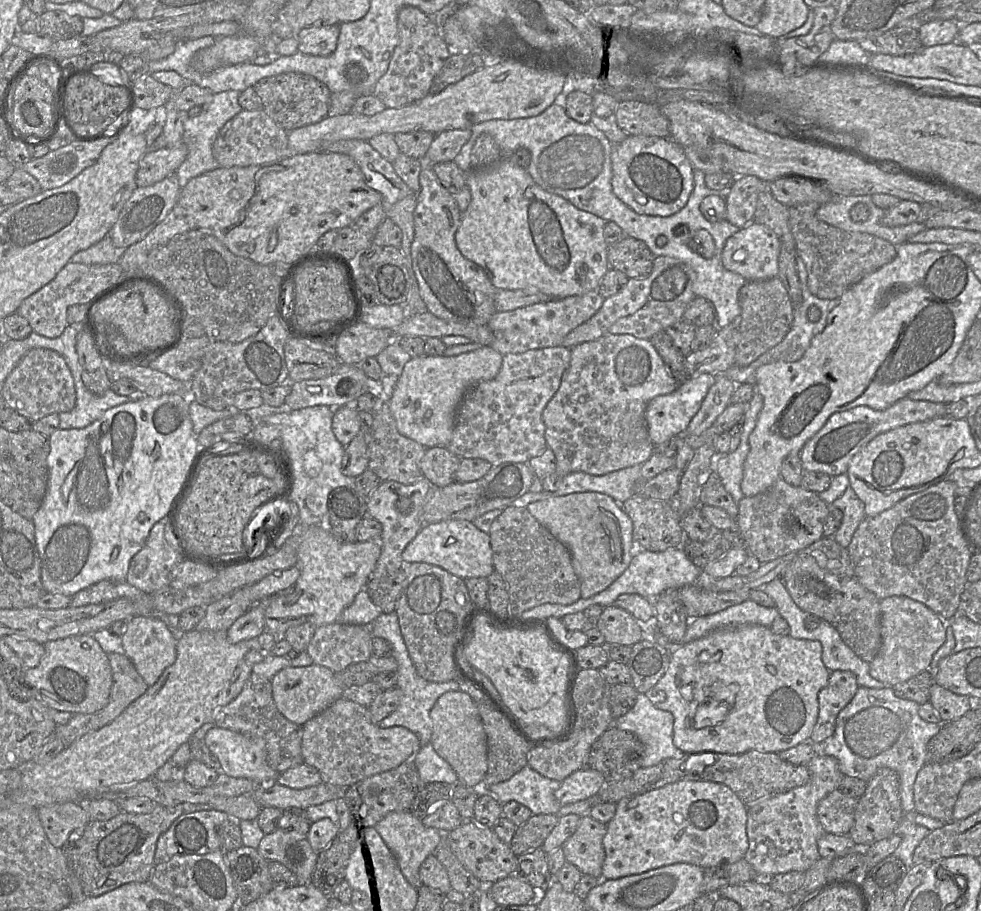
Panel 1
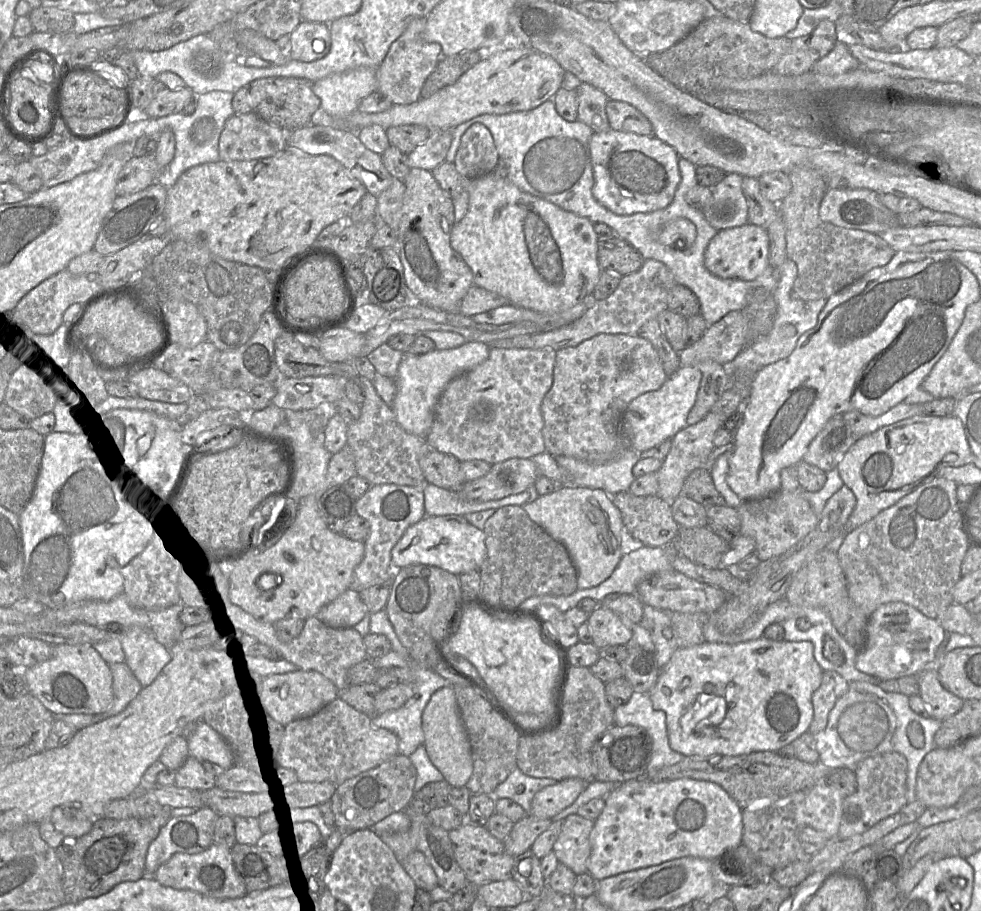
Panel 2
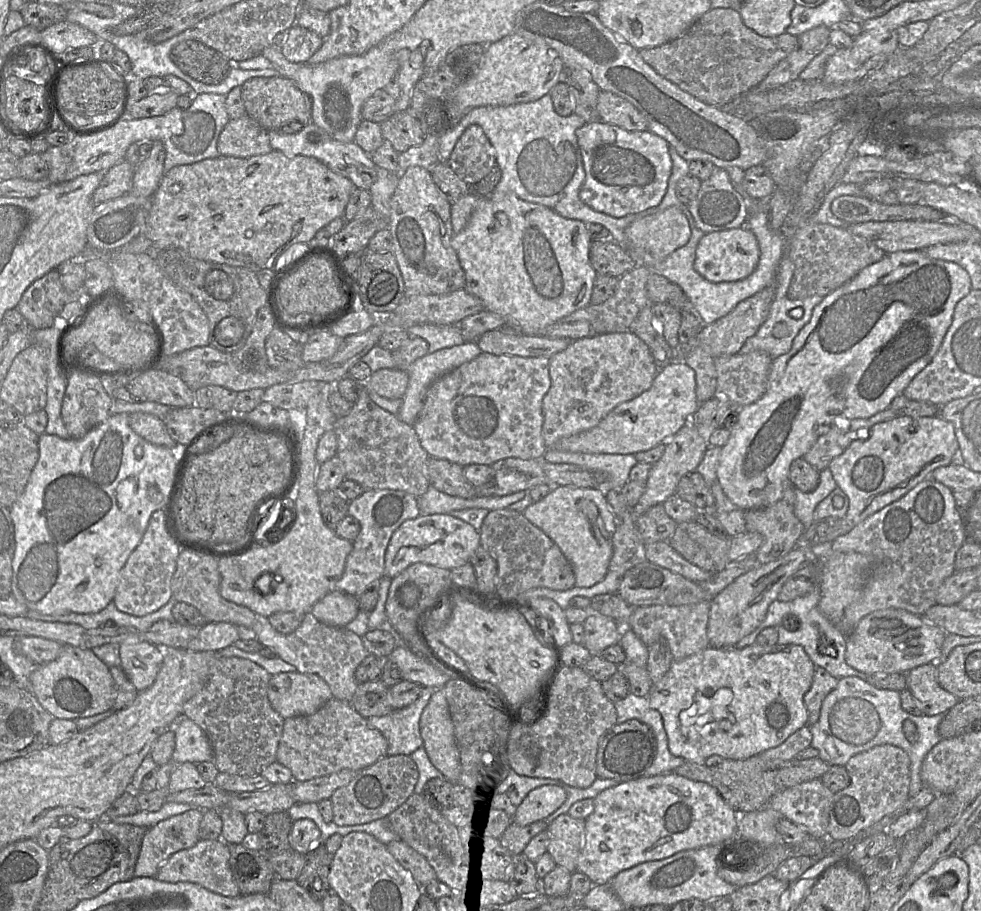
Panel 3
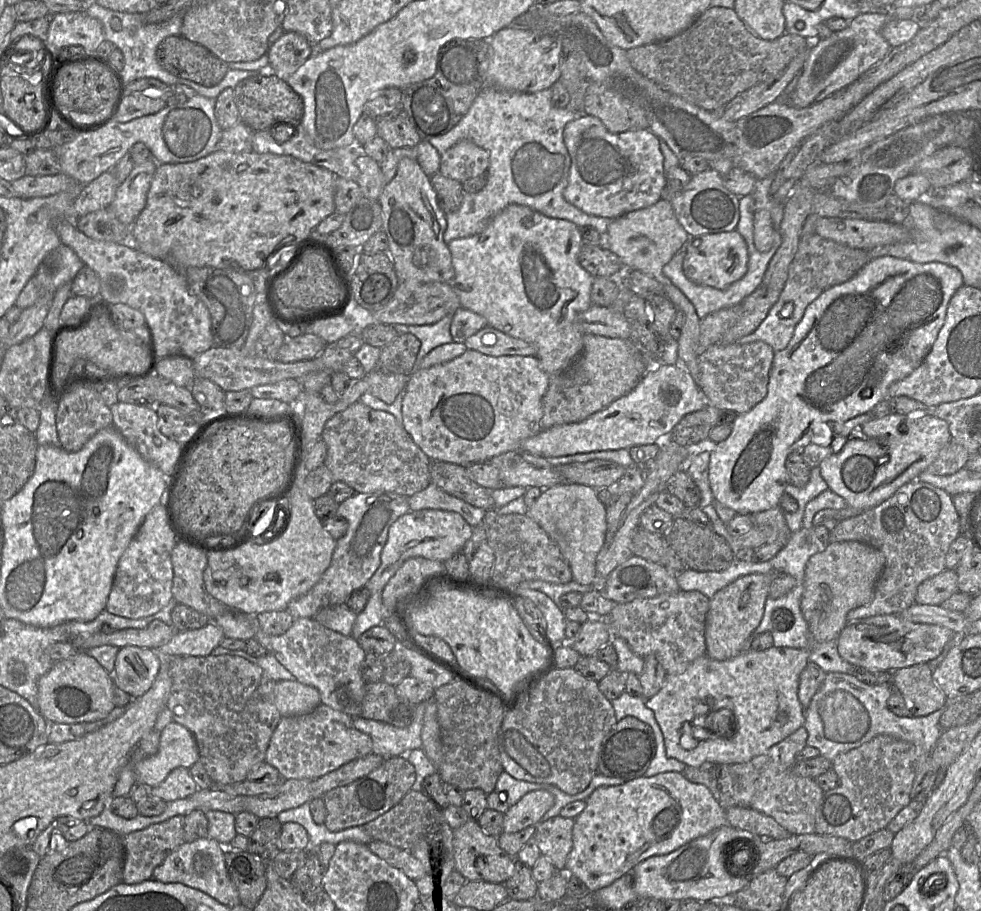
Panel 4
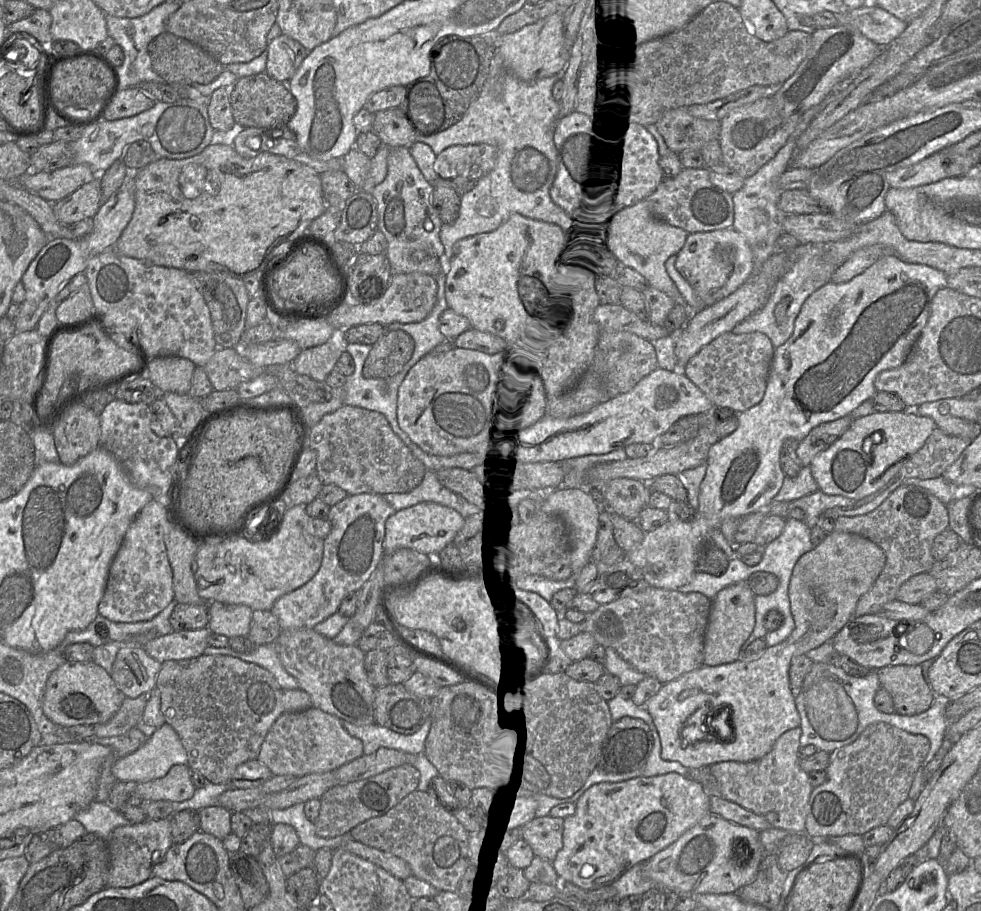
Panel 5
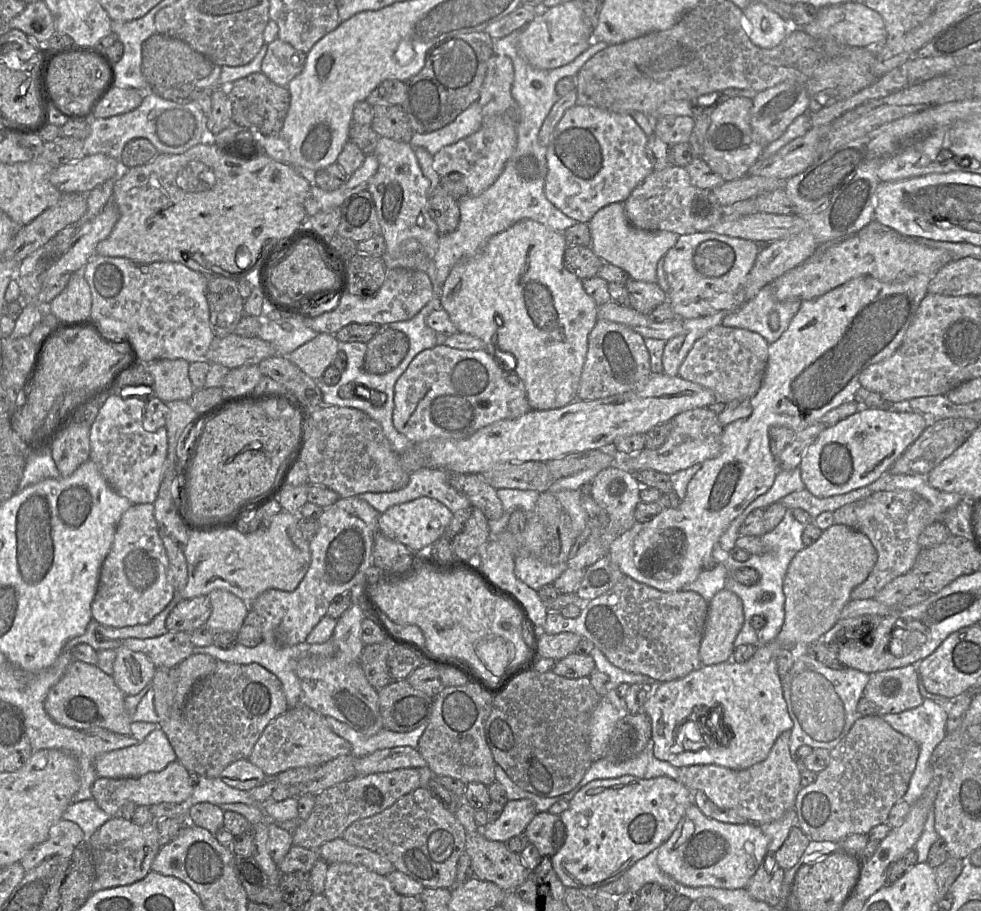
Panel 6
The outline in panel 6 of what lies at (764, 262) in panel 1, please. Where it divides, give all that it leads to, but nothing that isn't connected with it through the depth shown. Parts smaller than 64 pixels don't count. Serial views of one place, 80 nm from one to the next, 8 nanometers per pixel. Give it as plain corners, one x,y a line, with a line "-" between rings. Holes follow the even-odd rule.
711,231
679,235
675,245
664,255
664,272
669,285
667,301
677,318
694,319
721,311
731,311
744,303
744,288
760,246
758,243

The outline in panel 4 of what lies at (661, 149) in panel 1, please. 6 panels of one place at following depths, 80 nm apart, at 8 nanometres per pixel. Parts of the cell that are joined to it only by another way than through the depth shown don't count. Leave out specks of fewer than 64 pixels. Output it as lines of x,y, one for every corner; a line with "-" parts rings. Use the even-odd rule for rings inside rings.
584,113
566,124
563,139
571,158
563,196
586,214
615,219
652,206
663,198
664,157
659,138
649,129
612,133
598,118

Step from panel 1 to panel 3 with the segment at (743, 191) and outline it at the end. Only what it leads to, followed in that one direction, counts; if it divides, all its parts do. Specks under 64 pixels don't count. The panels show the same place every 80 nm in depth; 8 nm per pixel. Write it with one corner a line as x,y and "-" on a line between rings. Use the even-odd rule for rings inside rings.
715,168
713,174
701,182
696,197
687,205
695,226
706,233
738,228
746,225
748,211
742,196
735,190
725,169

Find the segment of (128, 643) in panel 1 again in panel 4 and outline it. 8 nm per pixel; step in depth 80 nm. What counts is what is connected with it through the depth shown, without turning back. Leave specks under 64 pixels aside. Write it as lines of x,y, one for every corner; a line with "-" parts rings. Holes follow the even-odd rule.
137,646
120,648
113,671
114,685
136,699
144,695
154,683
162,657
156,650

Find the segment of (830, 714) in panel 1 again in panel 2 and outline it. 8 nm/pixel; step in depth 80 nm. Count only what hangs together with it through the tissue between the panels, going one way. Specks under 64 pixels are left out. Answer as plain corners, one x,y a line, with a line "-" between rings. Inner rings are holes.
835,671
823,672
821,684
811,698
814,714
808,731
812,735
825,729
830,711
848,687
849,682

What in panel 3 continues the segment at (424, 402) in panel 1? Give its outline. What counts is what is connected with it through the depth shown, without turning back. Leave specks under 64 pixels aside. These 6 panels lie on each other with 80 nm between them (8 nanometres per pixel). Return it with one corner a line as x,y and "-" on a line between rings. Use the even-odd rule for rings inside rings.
473,341
437,350
414,361
406,370
408,384
397,417
407,425
413,426
423,407
430,385
481,353
482,351

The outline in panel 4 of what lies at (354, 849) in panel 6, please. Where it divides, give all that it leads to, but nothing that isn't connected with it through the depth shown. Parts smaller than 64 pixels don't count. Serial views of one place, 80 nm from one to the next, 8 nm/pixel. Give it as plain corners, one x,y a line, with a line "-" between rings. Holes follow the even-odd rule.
373,841
367,845
374,854
390,865
400,869
413,881
424,877
422,864
409,852
382,841

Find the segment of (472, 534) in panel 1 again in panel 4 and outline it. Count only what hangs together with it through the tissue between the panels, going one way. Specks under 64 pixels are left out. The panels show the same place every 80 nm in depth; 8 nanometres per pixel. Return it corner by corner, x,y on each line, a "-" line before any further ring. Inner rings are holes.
421,509
400,516
389,528
388,537
381,551
381,563
365,587
370,593
382,592
387,582
409,558
423,557
444,562
462,552
472,535
472,529
464,518
453,511

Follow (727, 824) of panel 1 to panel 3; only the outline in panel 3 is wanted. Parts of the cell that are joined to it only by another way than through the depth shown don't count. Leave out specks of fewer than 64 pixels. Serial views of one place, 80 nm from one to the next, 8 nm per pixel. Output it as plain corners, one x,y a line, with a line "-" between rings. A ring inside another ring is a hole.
674,772
625,781
605,789
594,798
594,811
585,819
585,835
576,871
587,875
594,885
608,884
624,870
644,862
662,860
685,850
725,846
723,857
726,848
740,841
740,838
736,838
738,815
714,787

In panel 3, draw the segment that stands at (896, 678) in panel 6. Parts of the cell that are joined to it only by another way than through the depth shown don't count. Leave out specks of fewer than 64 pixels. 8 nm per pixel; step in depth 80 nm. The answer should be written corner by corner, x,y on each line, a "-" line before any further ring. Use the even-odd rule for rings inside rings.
927,663
906,673
907,689
920,704
924,715
945,714
959,699
941,687
937,667

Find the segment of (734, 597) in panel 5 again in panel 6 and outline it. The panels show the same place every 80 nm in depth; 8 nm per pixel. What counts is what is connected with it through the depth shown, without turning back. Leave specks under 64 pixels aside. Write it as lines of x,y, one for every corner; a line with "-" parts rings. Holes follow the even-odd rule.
723,589
709,603
699,656
703,666
730,661
734,640
744,624
742,600

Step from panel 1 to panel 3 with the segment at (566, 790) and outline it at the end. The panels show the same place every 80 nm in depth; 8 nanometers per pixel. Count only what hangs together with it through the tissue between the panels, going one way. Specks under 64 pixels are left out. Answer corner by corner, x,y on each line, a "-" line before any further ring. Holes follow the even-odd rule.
545,785
531,790
522,803
517,806
512,822
526,826
545,820
565,802
564,788
557,785

